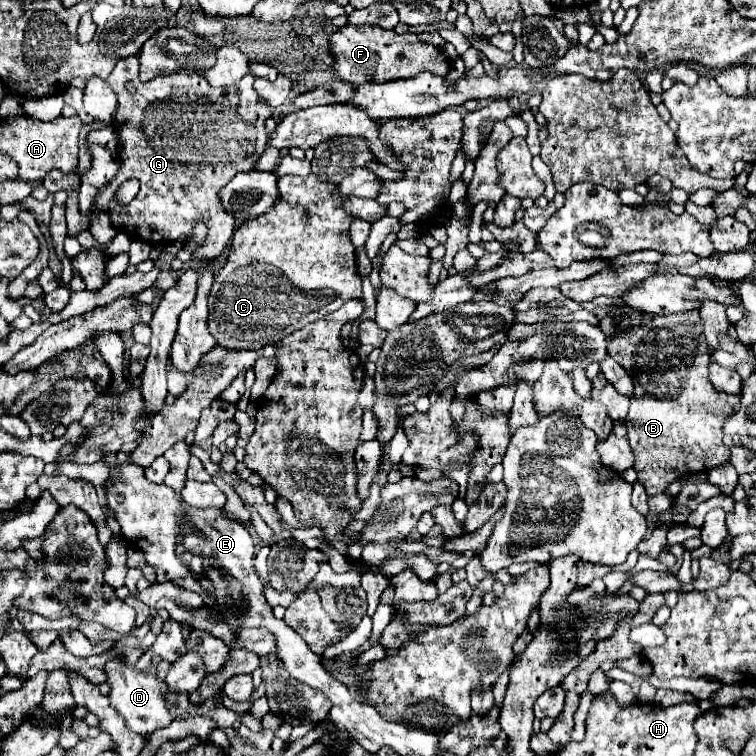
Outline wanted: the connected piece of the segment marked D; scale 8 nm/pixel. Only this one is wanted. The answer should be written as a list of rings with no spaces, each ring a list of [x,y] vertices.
[[[111,652],[107,654],[109,654],[109,660],[105,664],[105,674],[107,674],[107,686],[109,686],[109,702],[125,718],[125,724],[129,726],[129,730],[145,736],[149,732],[169,726],[173,718],[169,716],[163,702],[163,692],[167,686],[161,680],[157,680],[155,670],[149,668],[139,672],[135,670],[135,666],[125,664],[121,656],[111,656]]]

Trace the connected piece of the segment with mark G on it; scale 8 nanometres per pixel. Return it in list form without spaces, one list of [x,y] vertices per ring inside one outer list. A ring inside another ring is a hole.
[[[137,58],[119,60],[107,78],[119,100],[115,124],[121,132],[119,158],[123,168],[103,194],[99,194],[99,204],[105,198],[111,206],[109,212],[115,228],[151,244],[175,242],[181,236],[189,240],[193,224],[203,220],[209,226],[209,234],[195,258],[215,258],[225,250],[235,230],[235,218],[221,208],[219,190],[235,174],[253,170],[259,160],[255,154],[263,154],[265,150],[261,146],[267,142],[265,118],[273,110],[265,102],[259,102],[251,74],[227,88],[213,88],[201,74],[189,70],[159,76],[151,82],[137,78]],[[125,80],[135,80],[135,94],[125,90]],[[129,178],[137,178],[141,190],[131,204],[119,204],[115,190]]]

